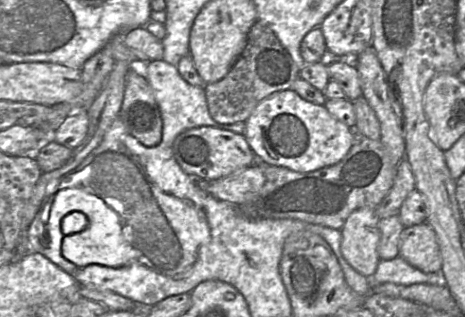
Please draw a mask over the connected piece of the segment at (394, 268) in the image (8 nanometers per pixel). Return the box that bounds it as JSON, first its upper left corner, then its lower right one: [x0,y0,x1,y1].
[370,256,444,286]

